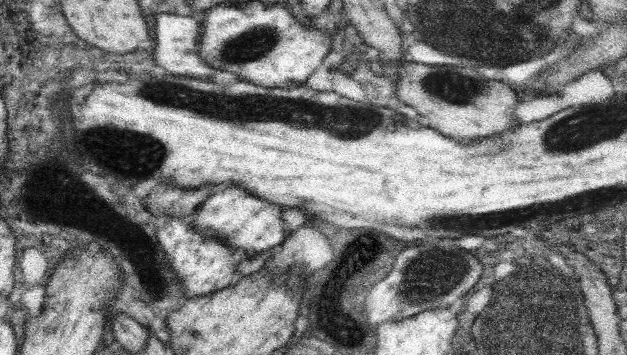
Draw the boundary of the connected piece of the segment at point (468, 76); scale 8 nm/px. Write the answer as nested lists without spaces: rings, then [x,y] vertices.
[[[400,61],[394,93],[400,103],[412,107],[434,129],[457,142],[475,142],[489,138],[518,124],[513,118],[517,94],[505,83],[487,80],[472,69],[452,65],[427,66]]]

